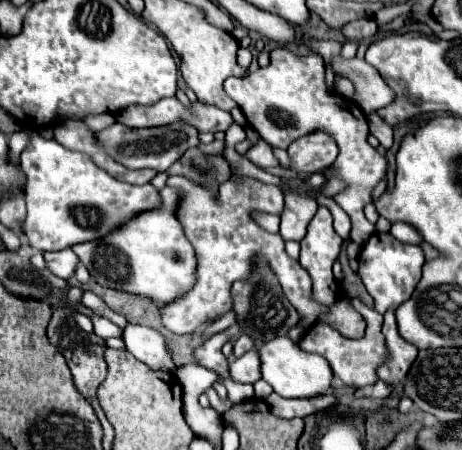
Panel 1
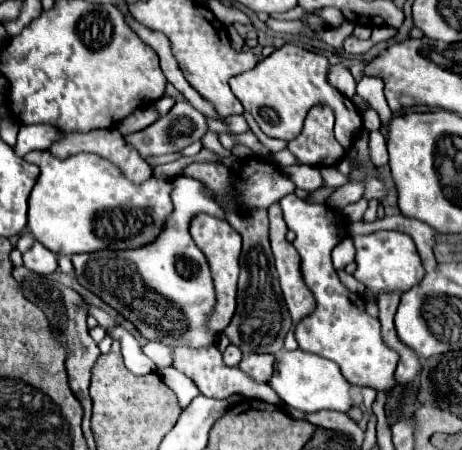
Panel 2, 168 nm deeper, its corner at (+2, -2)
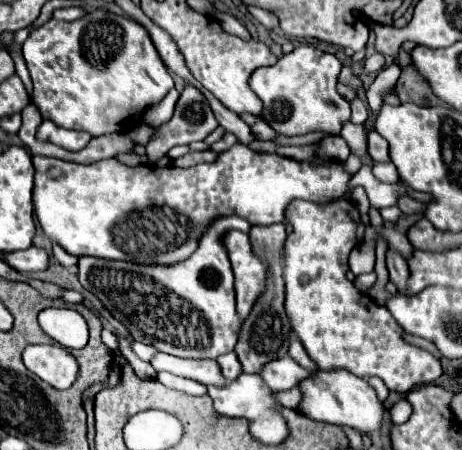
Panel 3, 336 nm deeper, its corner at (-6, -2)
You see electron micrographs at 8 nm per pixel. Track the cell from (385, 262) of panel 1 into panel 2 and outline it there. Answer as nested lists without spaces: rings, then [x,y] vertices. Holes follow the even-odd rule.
[[[378,230],[366,236],[352,236],[352,240],[358,264],[354,278],[364,286],[368,286],[372,292],[380,294],[380,290],[384,288],[400,288],[402,292],[406,292],[424,278],[424,266],[410,236],[392,230]]]

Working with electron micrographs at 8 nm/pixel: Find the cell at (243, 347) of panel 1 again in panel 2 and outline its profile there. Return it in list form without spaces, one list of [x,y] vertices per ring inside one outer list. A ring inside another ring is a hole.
[[[228,346],[224,352],[222,352],[222,360],[226,366],[238,366],[240,360],[242,360],[242,354],[236,346]]]

